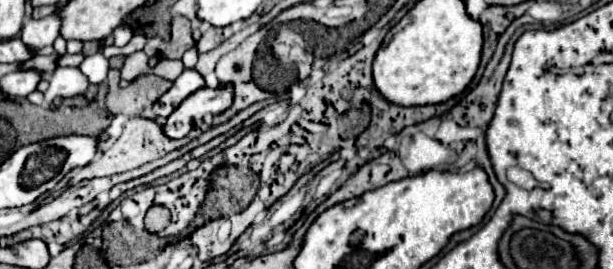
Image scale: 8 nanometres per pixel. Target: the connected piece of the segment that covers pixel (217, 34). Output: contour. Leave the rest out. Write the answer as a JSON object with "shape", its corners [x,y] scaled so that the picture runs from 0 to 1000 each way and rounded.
{"shape":[[[341,97],[338,119],[331,119],[328,149],[321,156],[321,193],[331,201],[331,193],[347,186],[347,178],[357,171],[364,149],[370,149],[377,126],[380,126],[380,119],[377,119],[374,97],[370,97],[370,104],[351,104],[351,97]]]}

